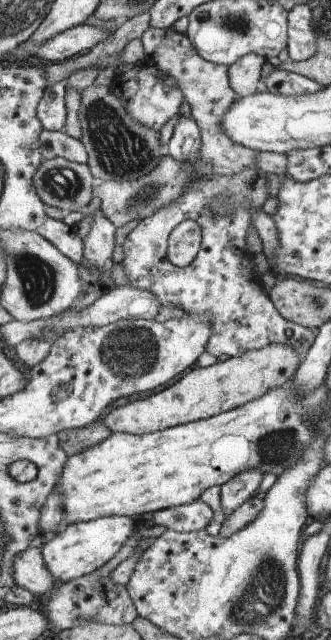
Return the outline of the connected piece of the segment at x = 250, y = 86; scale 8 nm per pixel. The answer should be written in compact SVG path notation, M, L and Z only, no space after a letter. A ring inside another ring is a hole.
M251 53L241 56L235 64L229 67L232 88L240 97L257 93L257 84L261 79L261 68L267 60L259 54Z

